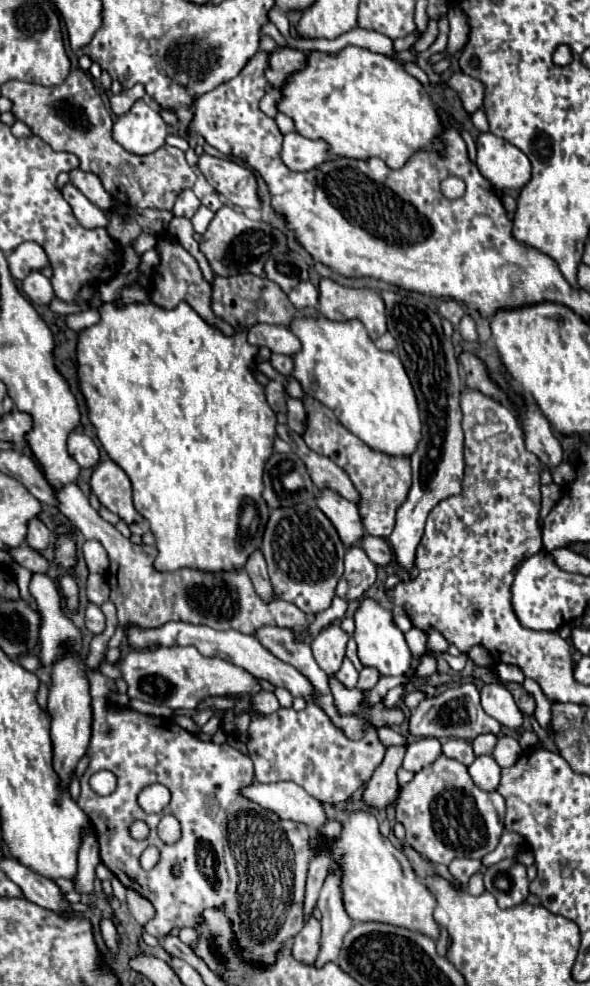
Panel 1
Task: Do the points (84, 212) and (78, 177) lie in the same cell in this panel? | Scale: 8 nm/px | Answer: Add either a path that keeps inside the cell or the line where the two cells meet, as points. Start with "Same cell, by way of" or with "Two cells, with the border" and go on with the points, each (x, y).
Two cells, with the border (70, 182), (87, 199), (90, 199), (91, 203), (94, 203), (105, 212)

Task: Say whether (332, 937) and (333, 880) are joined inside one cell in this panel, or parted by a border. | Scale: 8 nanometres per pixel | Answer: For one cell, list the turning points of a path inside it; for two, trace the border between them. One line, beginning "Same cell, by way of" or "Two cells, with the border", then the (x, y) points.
Same cell, by way of (333, 936)

